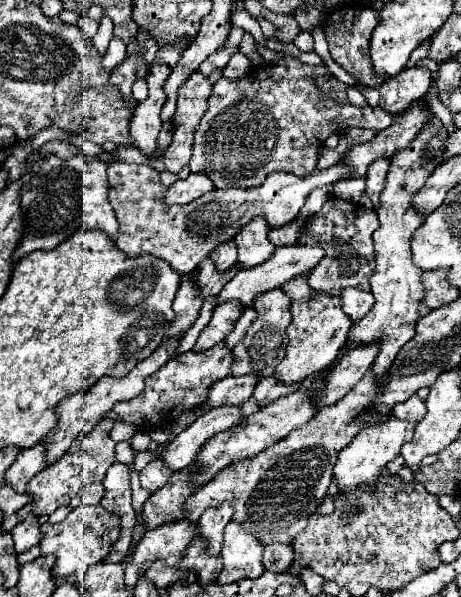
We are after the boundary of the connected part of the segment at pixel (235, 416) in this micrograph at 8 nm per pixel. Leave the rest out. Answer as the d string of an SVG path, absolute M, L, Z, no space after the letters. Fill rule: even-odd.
M240 406L236 408L212 408L210 412L202 414L198 420L194 420L186 430L182 430L160 454L158 458L170 468L180 470L186 468L194 458L196 452L202 448L202 444L212 438L214 434L228 430L230 426L238 424L242 420Z

